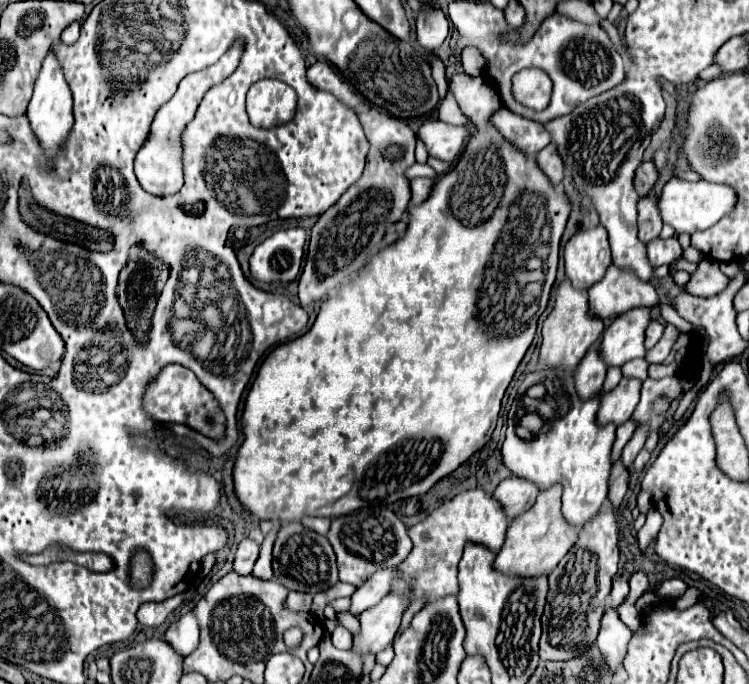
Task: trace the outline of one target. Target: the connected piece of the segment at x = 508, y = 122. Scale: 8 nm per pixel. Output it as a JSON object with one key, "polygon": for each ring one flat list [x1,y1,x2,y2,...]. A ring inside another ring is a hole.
{"polygon":[[500,108,492,116,492,124,500,130,506,140,510,140,516,148,522,148,532,156,536,156,544,146,550,144,544,124,532,122,528,118,524,120,522,116,512,114,508,108]]}

